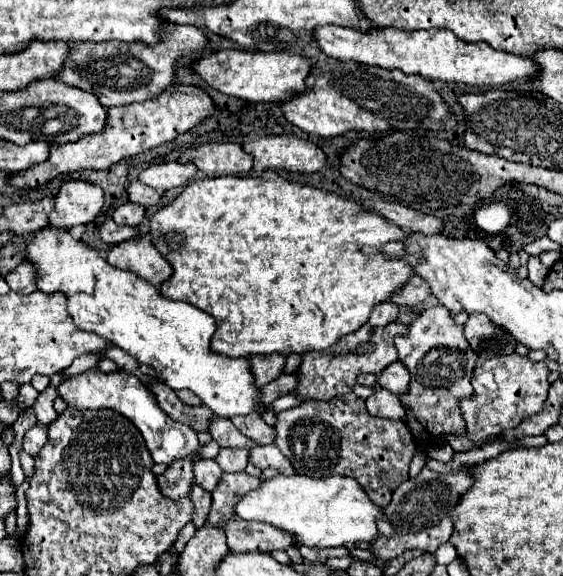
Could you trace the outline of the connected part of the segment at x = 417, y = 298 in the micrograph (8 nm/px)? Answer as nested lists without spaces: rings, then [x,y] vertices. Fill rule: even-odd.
[[[413,275],[413,279],[409,281],[409,285],[401,287],[397,293],[393,293],[391,301],[397,303],[397,305],[415,307],[415,305],[423,303],[429,295],[431,295],[431,287],[419,275]]]

